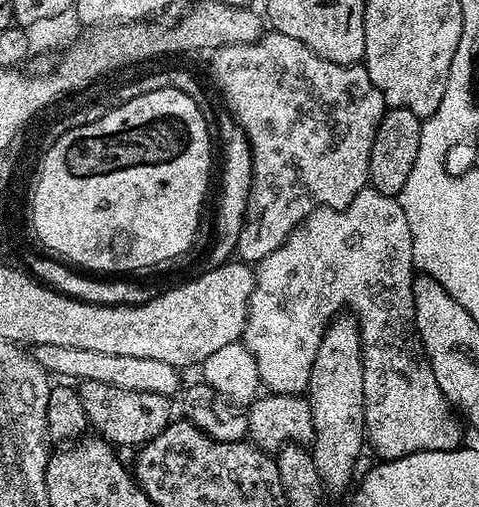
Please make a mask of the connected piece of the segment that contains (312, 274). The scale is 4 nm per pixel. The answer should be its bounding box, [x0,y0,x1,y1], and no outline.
[243,186,462,460]

